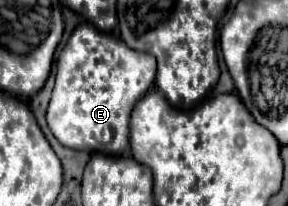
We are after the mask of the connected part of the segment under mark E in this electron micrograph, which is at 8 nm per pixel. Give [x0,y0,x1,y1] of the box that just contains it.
[47,23,155,155]

